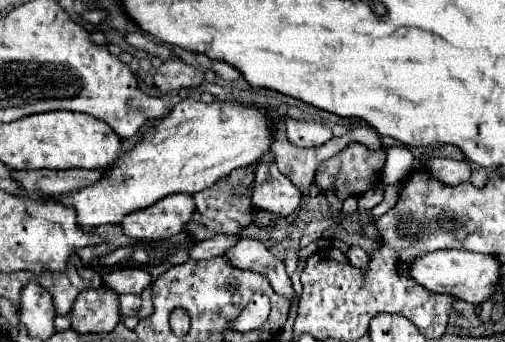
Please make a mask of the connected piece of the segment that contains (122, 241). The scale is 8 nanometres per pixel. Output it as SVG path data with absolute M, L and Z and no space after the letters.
M119 223L115 225L103 225L103 227L97 227L95 233L103 235L105 241L101 245L95 245L95 247L87 247L87 249L81 249L77 255L81 257L83 265L95 269L97 273L101 275L107 275L107 273L113 273L117 269L129 269L129 267L135 267L135 269L145 269L155 277L159 277L161 273L165 273L171 265L181 265L189 259L189 251L199 243L197 239L193 239L193 235L189 235L189 231L181 231L179 235L173 235L171 239L163 239L163 241L147 241L147 239L131 239L123 233L123 227Z

